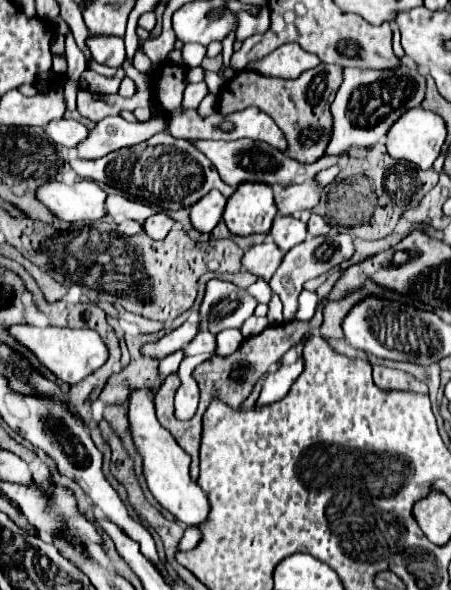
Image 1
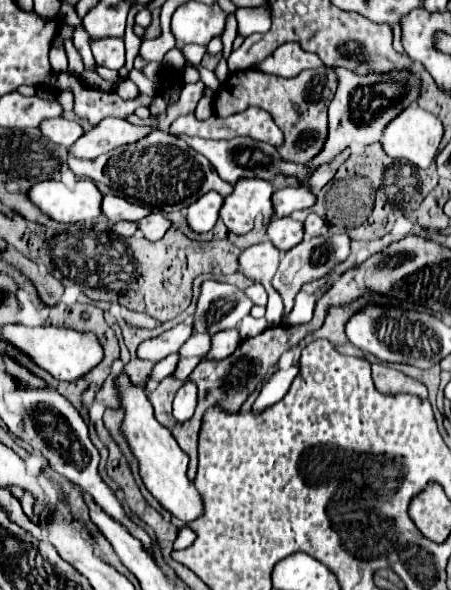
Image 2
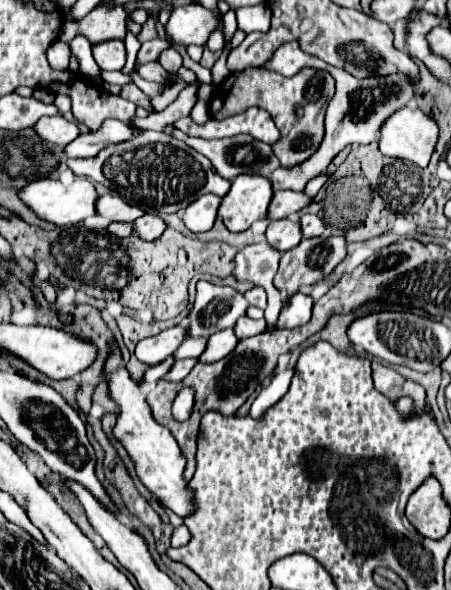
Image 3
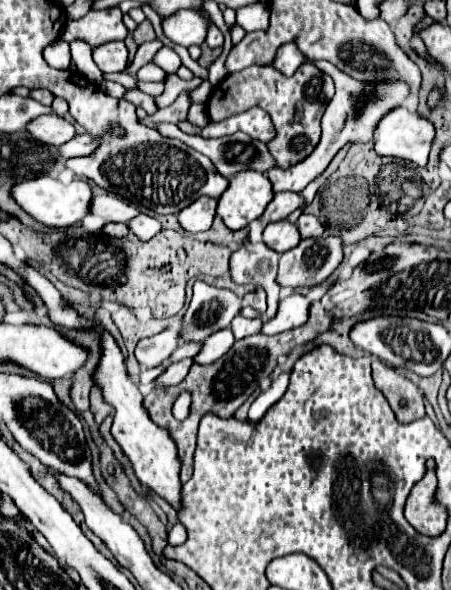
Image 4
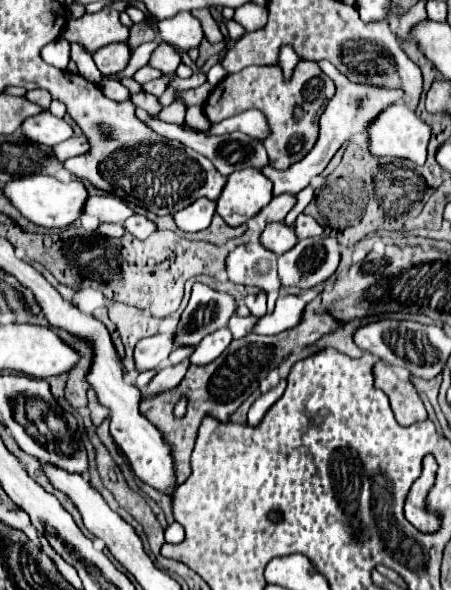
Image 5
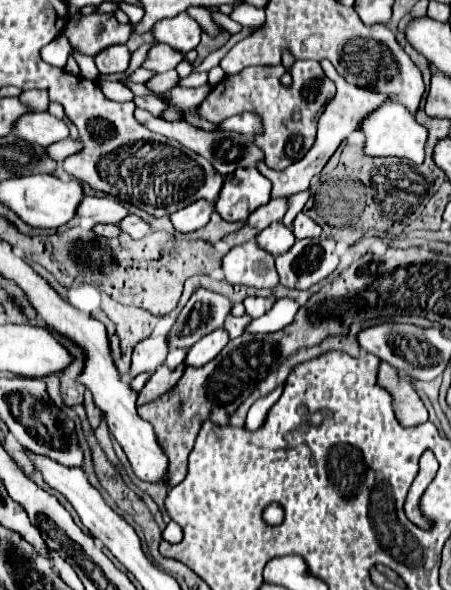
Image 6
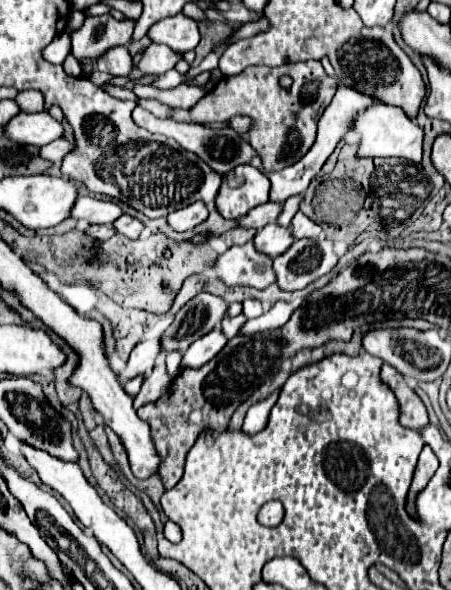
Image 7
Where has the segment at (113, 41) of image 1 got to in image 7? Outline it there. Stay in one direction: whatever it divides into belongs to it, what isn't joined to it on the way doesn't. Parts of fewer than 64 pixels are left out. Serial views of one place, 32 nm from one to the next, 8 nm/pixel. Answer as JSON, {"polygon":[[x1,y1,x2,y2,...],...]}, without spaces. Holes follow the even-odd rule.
{"polygon":[[116,46,116,48,110,48,110,52,104,52,96,60,96,66,100,72,106,72,112,76,128,76,132,72,132,56,126,46]]}

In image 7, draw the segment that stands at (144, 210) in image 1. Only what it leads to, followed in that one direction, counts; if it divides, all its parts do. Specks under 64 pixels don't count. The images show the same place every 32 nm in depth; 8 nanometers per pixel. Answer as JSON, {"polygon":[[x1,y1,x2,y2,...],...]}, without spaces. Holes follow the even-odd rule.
{"polygon":[[80,196,72,208,72,218,76,220,86,218,92,224,112,224,122,214,124,214,122,206,110,198,102,200,102,198,92,198,92,196]]}

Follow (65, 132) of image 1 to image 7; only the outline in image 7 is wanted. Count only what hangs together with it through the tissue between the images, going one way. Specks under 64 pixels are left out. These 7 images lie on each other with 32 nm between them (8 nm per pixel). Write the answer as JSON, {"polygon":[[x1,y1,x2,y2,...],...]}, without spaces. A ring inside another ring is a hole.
{"polygon":[[22,112,8,122,6,136,18,144,44,146,52,140,62,138,64,126,62,122,54,120,48,112,38,112,38,114]]}

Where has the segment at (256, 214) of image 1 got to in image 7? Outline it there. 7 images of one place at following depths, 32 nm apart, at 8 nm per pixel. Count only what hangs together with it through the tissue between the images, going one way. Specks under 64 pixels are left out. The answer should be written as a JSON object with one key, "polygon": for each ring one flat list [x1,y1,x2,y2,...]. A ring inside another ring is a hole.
{"polygon":[[238,166,234,172,242,176,244,182,240,186,230,186,224,180,216,198,216,210,226,220,238,220,240,216,246,216,252,208,268,202,270,192,268,178,258,168]]}

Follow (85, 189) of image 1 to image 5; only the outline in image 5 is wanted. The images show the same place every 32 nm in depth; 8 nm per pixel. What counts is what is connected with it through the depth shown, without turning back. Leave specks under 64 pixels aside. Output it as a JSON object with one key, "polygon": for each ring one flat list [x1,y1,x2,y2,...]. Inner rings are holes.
{"polygon":[[44,174,12,180,4,186,4,194,28,220,32,220,34,224,44,226,44,228,66,228,68,224,72,224,74,220,78,220,82,216,84,204,88,200,88,190,86,190,86,184,82,184,82,180,72,180,72,182,64,184,64,182,60,182,52,176,44,176]]}

